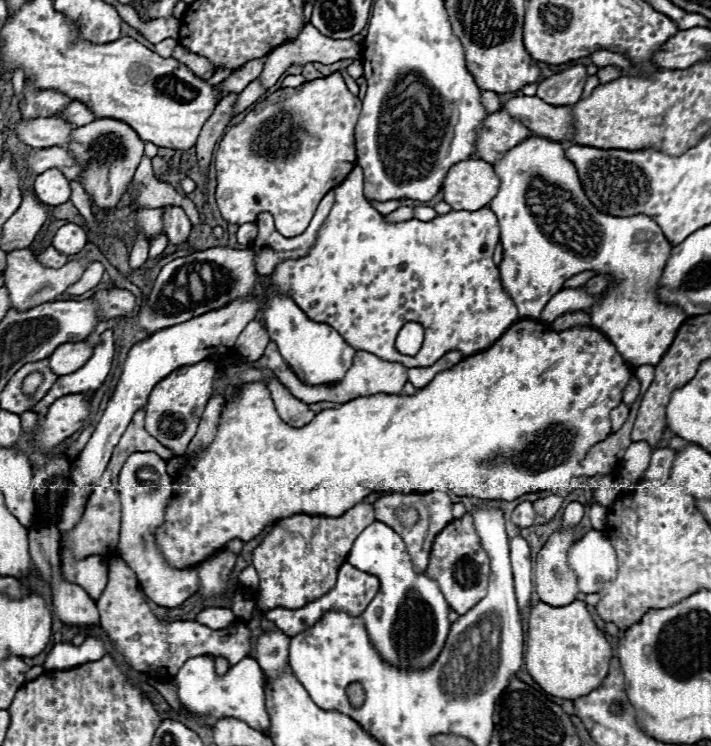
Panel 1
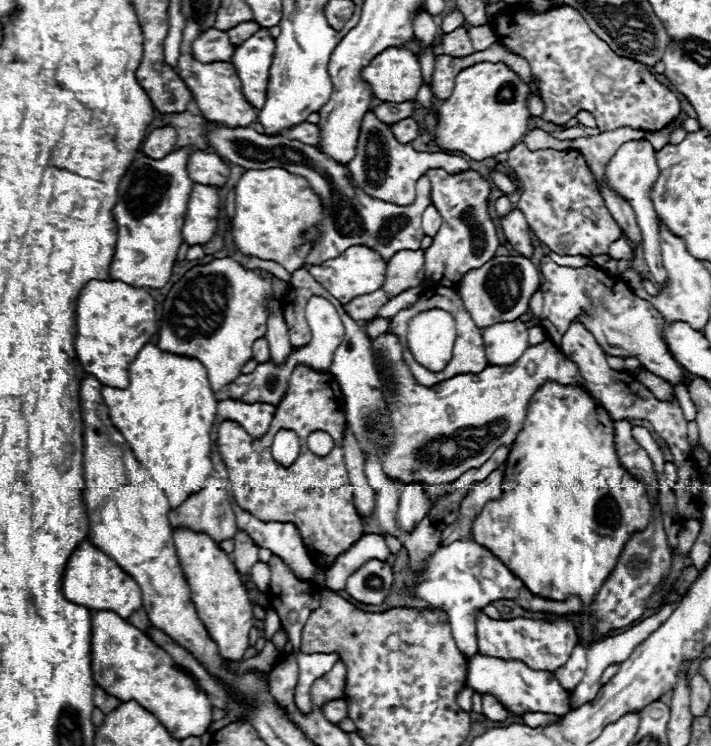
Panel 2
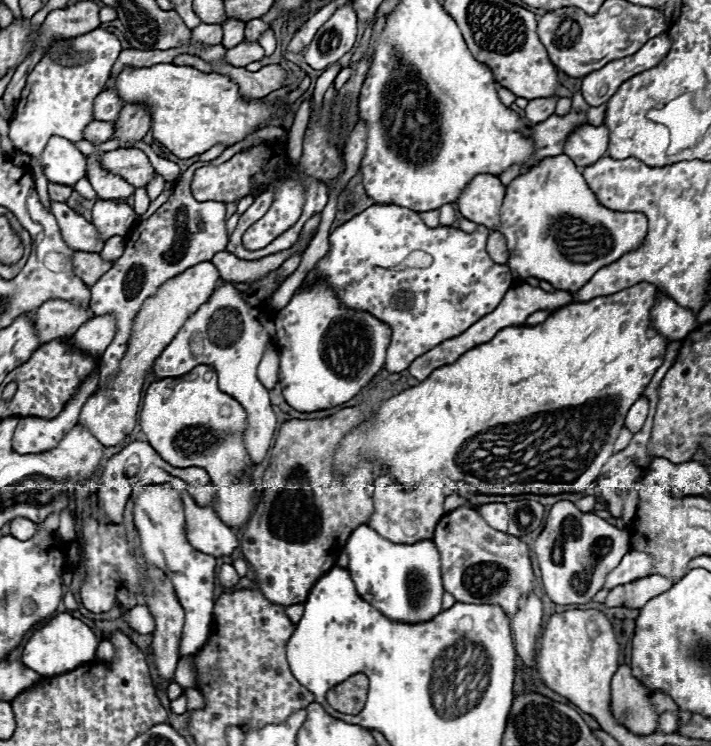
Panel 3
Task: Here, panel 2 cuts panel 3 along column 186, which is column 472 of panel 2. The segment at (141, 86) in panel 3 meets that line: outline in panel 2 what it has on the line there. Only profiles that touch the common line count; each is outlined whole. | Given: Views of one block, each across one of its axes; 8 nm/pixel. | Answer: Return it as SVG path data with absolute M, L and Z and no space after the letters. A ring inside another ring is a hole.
M480 62L470 68L464 68L456 76L456 86L454 92L448 100L444 100L438 106L438 122L434 130L434 142L438 148L448 150L448 152L462 152L470 156L472 160L484 160L488 156L496 156L500 152L510 150L514 144L520 142L520 138L528 132L528 118L530 112L526 108L526 96L530 88L524 84L508 66L504 64L490 64L490 62Z

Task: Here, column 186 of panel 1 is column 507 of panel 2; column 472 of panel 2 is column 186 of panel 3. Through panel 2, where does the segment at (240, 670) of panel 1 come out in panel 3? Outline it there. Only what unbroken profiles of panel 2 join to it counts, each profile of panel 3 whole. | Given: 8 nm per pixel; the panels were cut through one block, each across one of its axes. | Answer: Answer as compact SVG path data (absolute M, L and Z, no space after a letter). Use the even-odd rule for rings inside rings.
M182 656L174 674L174 682L180 684L184 690L188 688L198 688L196 686L196 666L194 666L194 656Z

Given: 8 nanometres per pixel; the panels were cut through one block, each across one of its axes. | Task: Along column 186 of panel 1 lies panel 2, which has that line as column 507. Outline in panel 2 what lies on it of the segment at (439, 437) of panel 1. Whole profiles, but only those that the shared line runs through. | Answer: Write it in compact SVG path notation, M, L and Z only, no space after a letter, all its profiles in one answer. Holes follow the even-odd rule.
M554 380L544 382L532 396L530 404L528 404L528 412L522 424L522 430L518 432L512 450L508 454L506 460L506 470L504 480L502 482L502 494L498 500L490 500L480 518L474 522L474 538L478 540L478 532L480 532L480 544L486 546L498 560L502 560L508 570L512 570L512 574L516 574L524 586L534 595L554 601L562 601L566 596L570 596L570 592L582 596L582 602L592 600L592 596L598 592L598 588L604 584L606 576L610 576L610 572L614 570L614 564L618 562L618 556L626 544L626 540L638 532L644 530L650 522L650 514L652 514L652 506L646 498L646 488L642 484L638 484L636 480L632 480L628 476L628 472L620 466L618 462L618 454L616 454L616 446L614 446L614 420L608 416L608 412L602 408L602 404L598 404L584 388L580 386L564 386L558 384Z

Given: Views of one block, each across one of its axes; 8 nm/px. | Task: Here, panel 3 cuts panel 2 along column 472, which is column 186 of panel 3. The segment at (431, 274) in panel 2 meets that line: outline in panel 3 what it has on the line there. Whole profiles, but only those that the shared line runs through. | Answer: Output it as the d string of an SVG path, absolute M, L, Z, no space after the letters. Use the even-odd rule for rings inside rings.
M202 162L192 164L180 180L176 180L174 192L168 198L166 204L162 204L148 220L136 224L128 236L126 236L126 250L124 254L114 262L110 272L106 272L94 286L90 308L96 316L112 314L116 320L116 336L112 344L106 348L106 352L100 356L100 382L104 382L110 374L116 372L120 358L126 352L130 328L136 312L140 310L142 302L152 296L158 286L176 276L178 272L184 272L186 268L192 268L194 264L200 264L202 260L212 260L212 256L220 250L226 250L228 234L226 234L226 204L224 202L198 202L194 200L190 192L190 184L194 178L194 172L202 166Z

